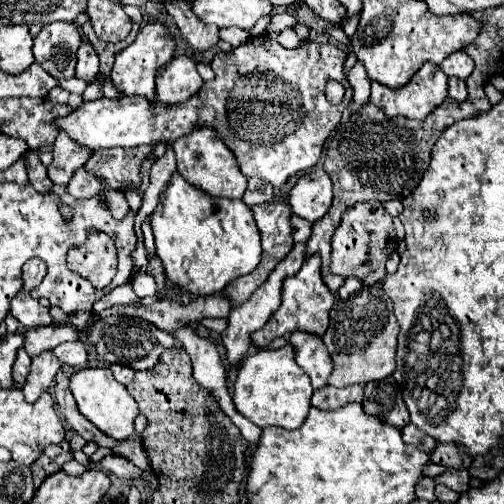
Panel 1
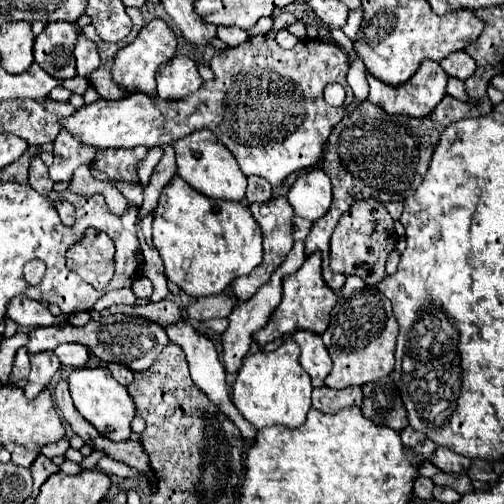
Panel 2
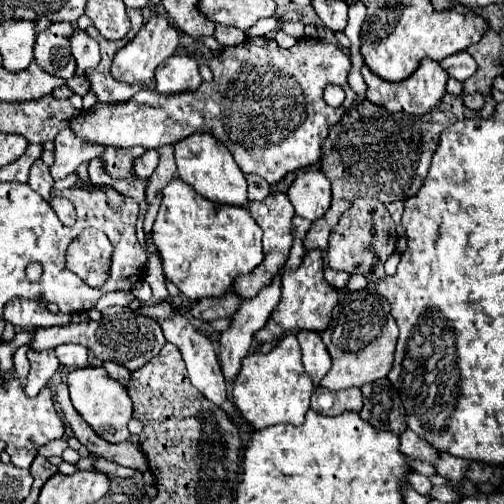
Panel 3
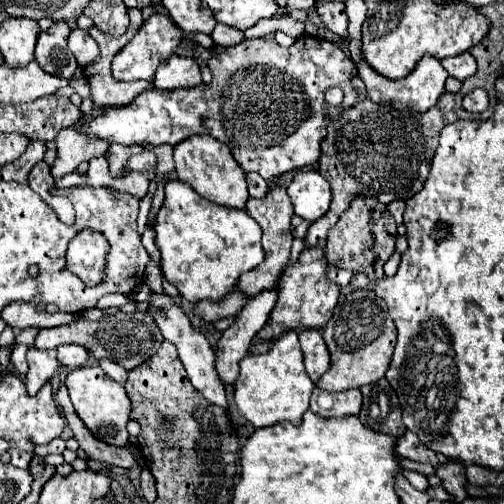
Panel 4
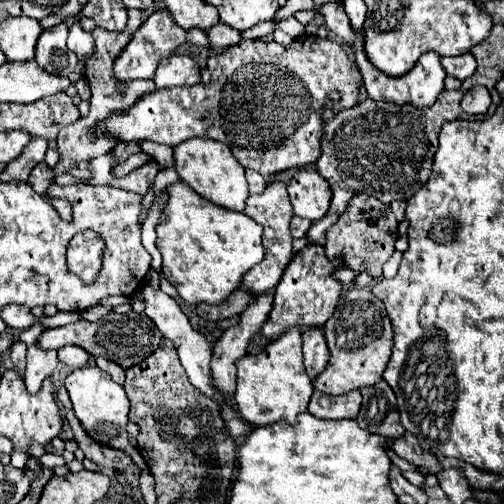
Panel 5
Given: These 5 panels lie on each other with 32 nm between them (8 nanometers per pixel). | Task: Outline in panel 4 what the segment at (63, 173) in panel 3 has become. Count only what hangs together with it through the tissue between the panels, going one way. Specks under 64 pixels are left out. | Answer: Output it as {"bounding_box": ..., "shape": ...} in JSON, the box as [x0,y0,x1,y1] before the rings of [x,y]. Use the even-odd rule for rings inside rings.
{"bounding_box":[52,126,108,178],"shape":[[[74,126],[62,128],[56,136],[56,162],[52,166],[52,176],[62,178],[78,168],[80,162],[88,162],[94,156],[102,156],[108,150],[108,144],[102,140],[92,140],[76,132]]]}

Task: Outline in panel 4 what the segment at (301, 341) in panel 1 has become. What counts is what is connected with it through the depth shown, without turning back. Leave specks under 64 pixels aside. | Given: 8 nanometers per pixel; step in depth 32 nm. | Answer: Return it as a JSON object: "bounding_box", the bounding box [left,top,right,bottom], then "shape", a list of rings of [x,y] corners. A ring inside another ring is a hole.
{"bounding_box":[298,330,330,384],"shape":[[[302,330],[298,336],[300,336],[302,352],[304,352],[306,372],[312,378],[312,382],[316,384],[316,380],[320,380],[324,370],[330,368],[328,348],[326,348],[326,344],[322,340],[320,330]]]}

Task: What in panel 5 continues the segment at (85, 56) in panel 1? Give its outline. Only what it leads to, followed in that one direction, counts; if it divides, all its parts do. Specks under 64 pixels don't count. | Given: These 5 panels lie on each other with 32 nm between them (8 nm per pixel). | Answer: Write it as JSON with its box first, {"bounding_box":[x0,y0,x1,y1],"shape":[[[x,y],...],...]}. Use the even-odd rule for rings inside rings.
{"bounding_box":[68,22,94,64],"shape":[[[74,22],[70,26],[70,34],[68,34],[68,48],[78,56],[78,60],[84,64],[94,50],[94,40],[92,40],[92,34],[82,30],[78,22]]]}

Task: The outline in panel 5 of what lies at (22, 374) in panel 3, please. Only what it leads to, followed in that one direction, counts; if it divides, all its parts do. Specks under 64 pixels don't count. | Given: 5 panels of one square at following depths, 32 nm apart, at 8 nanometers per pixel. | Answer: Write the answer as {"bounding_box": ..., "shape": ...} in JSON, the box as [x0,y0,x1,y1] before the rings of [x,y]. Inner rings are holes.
{"bounding_box":[10,342,26,376],"shape":[[[14,342],[14,346],[10,348],[10,360],[16,366],[16,372],[22,376],[26,370],[26,344],[24,342]]]}

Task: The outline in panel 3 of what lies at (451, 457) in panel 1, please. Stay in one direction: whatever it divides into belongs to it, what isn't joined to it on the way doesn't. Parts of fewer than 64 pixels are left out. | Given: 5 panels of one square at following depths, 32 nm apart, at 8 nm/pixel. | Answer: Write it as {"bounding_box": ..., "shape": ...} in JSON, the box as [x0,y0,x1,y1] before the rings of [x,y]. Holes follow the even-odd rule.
{"bounding_box":[434,452,470,486],"shape":[[[438,452],[438,460],[434,464],[434,468],[436,468],[438,474],[448,476],[452,480],[452,486],[456,486],[464,478],[468,466],[470,466],[468,460],[452,456],[452,454],[446,454],[446,452]]]}

